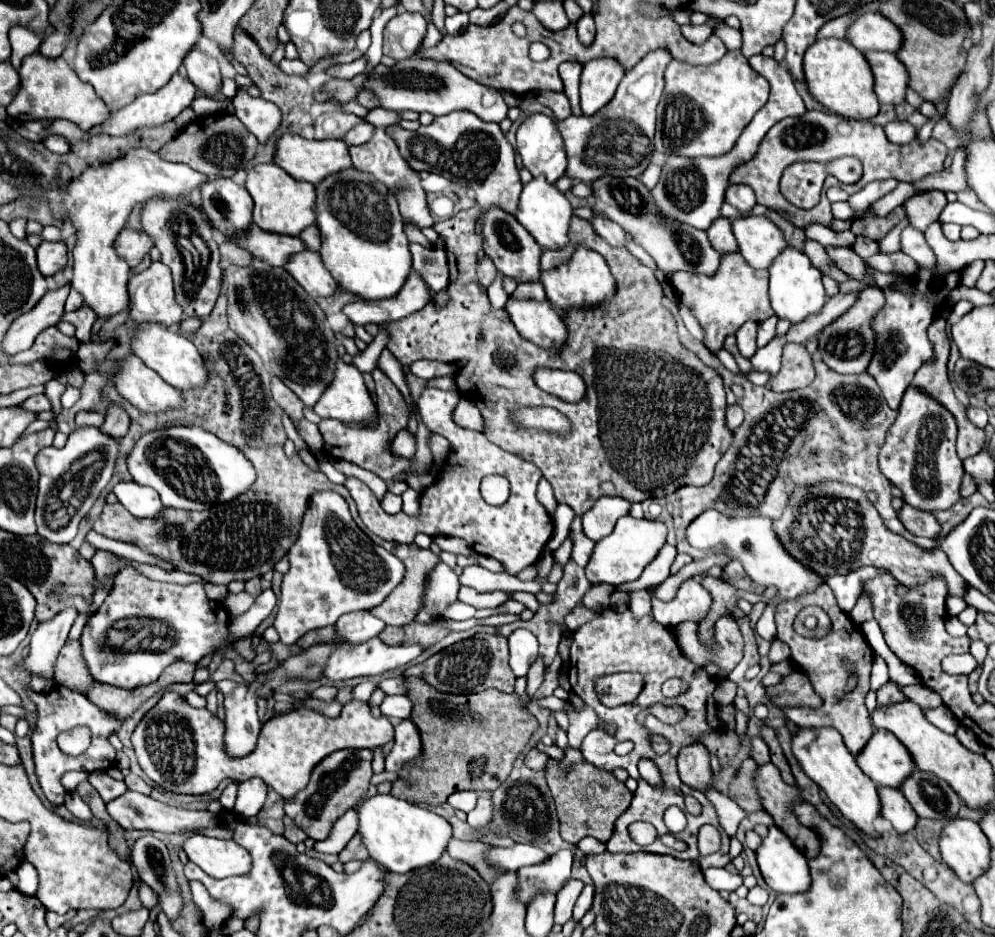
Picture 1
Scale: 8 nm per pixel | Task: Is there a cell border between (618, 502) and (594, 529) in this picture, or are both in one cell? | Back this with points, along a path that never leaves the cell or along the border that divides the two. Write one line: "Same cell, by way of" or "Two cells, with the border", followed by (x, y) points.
Same cell, by way of (603, 517)

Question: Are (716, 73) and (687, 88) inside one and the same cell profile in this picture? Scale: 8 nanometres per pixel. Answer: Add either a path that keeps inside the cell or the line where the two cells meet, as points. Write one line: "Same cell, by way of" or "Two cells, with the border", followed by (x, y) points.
Same cell, by way of (699, 70)

